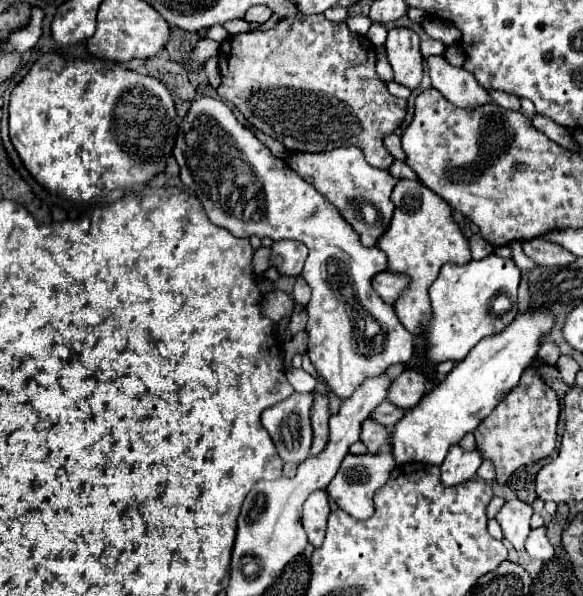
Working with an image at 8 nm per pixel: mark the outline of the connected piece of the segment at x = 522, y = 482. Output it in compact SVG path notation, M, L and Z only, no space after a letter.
M553 453L547 458L538 460L538 462L534 462L534 464L530 464L530 466L524 466L524 468L516 470L516 472L510 476L508 486L514 490L514 494L516 494L520 500L524 500L524 502L528 502L528 504L532 504L532 502L536 500L534 478L536 478L538 470L540 470L540 468L542 468L546 463L554 460L557 455L558 453Z

